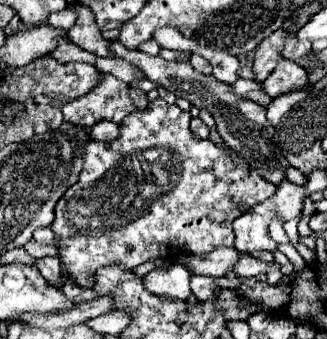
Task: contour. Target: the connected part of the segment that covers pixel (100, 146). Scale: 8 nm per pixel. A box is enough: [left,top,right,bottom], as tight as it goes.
[52,98,276,288]

